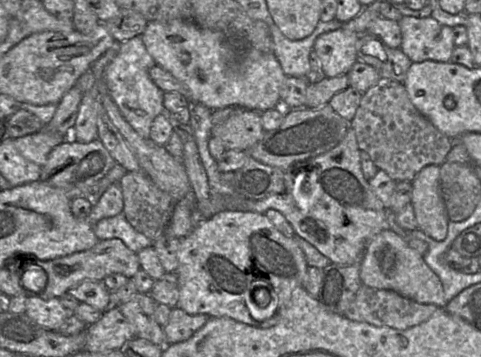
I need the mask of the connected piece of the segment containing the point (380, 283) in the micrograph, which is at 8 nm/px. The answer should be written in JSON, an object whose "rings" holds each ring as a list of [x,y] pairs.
{"rings":[[[384,228],[368,242],[359,272],[361,282],[365,286],[391,290],[421,304],[435,304],[443,308],[447,304],[439,277],[425,263],[423,256],[390,228]]]}

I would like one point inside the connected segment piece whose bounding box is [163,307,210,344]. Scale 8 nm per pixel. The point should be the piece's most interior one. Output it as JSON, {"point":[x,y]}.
{"point":[181,326]}

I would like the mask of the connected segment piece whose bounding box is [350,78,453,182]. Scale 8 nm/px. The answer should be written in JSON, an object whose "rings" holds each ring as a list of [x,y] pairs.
{"rings":[[[380,78],[363,93],[350,127],[355,132],[359,149],[366,152],[377,168],[385,171],[396,182],[411,182],[422,168],[429,165],[440,166],[453,147],[453,140],[441,133],[413,106],[403,83],[389,78]]]}

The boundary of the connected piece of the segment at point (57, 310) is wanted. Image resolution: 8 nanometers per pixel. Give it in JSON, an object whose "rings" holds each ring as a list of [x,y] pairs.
{"rings":[[[39,295],[28,297],[25,314],[37,325],[57,331],[65,320],[72,315],[61,303],[60,298],[42,299]]]}

